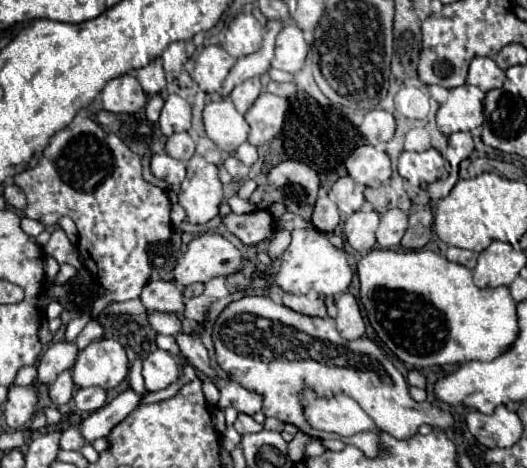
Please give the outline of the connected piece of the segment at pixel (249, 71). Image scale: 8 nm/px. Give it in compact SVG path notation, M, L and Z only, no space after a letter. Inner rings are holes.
M267 21L261 49L255 51L255 53L251 53L251 57L241 57L241 59L237 59L237 63L235 63L233 69L229 71L227 79L223 81L221 99L225 99L225 97L233 91L233 87L237 87L239 83L247 81L249 77L261 77L263 73L267 73L269 63L271 63L271 57L273 57L275 37L277 37L279 29L283 29L283 23L281 23L281 21Z

